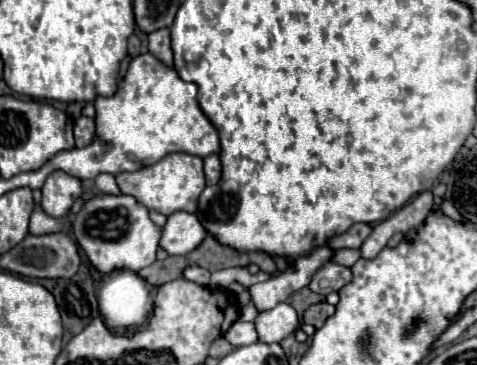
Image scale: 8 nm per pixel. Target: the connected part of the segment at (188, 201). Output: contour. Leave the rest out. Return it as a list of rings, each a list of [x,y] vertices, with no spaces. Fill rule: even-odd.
[[[170,153],[158,163],[144,167],[134,173],[118,173],[116,183],[120,187],[120,193],[132,195],[142,207],[154,209],[164,215],[172,215],[176,211],[188,211],[196,213],[198,209],[198,197],[206,187],[204,179],[204,161],[196,155],[188,153]]]

